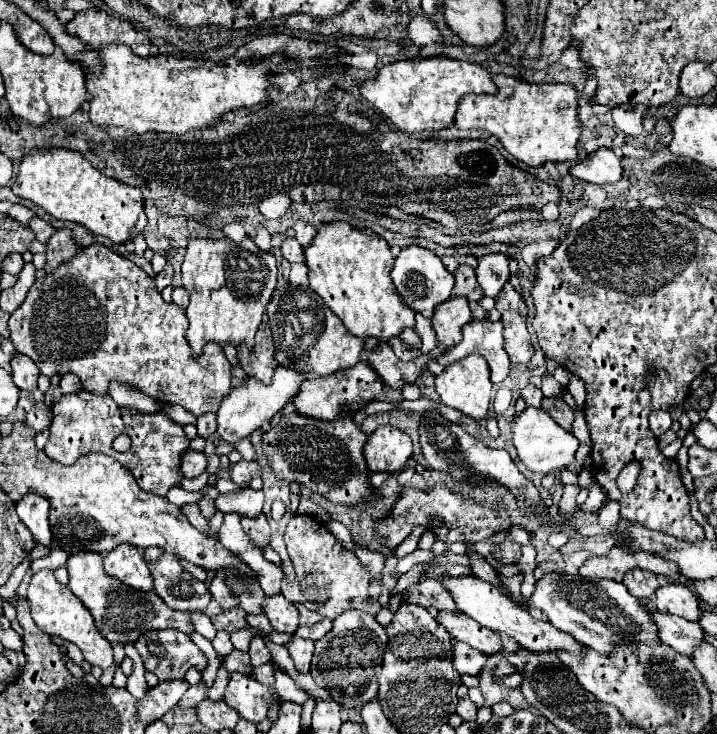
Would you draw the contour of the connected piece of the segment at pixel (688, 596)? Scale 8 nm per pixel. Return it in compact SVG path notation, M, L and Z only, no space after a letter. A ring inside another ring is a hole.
M665 583L657 589L657 609L661 613L679 615L689 621L699 619L699 603L697 597L689 591L685 583Z

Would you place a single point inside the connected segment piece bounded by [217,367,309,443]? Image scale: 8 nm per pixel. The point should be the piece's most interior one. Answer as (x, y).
(251, 403)

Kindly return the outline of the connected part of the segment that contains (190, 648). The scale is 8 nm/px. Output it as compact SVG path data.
M147 631L135 641L145 669L153 671L159 681L183 679L189 667L205 669L207 659L201 649L181 631Z

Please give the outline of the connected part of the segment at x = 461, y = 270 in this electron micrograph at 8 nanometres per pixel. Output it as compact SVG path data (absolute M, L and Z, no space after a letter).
M459 265L455 269L455 287L453 295L465 297L469 301L479 301L483 297L483 291L475 279L475 271L469 265Z

